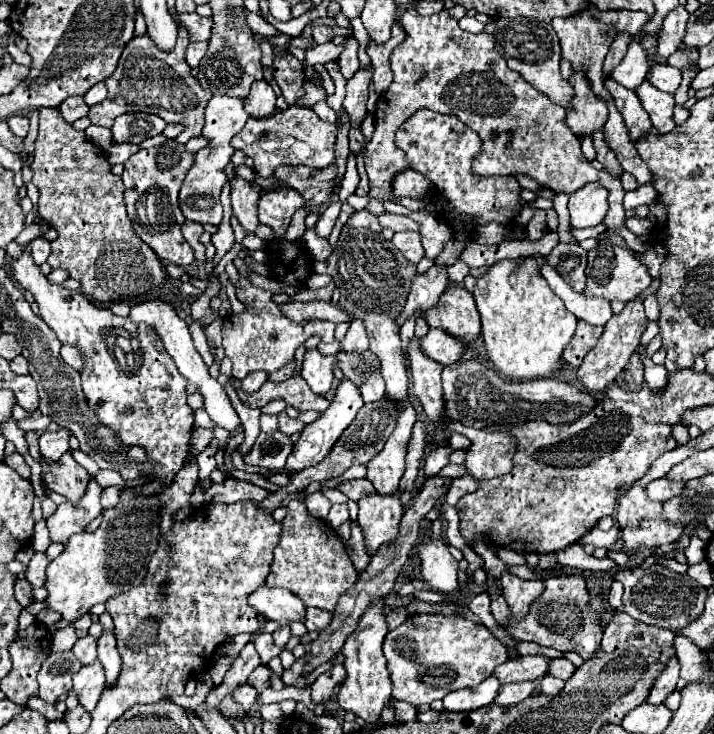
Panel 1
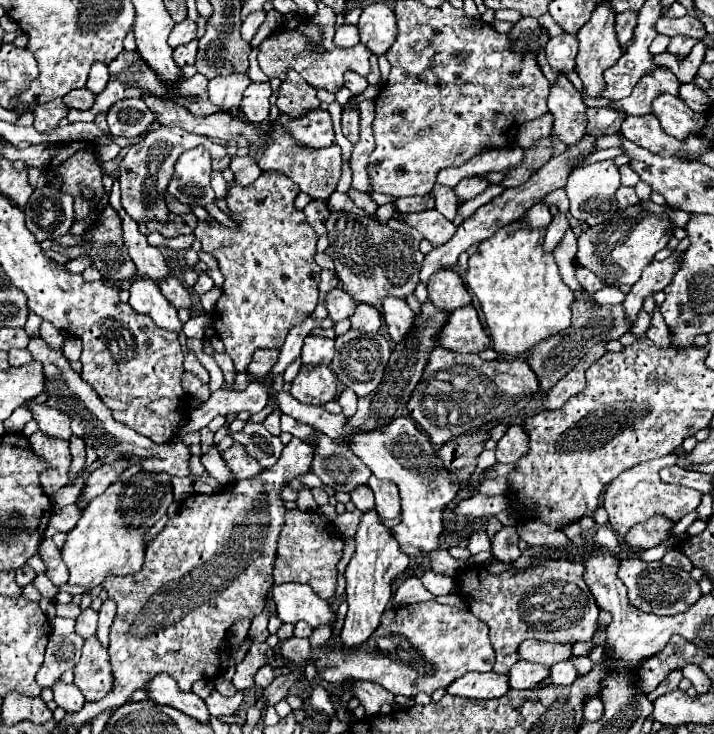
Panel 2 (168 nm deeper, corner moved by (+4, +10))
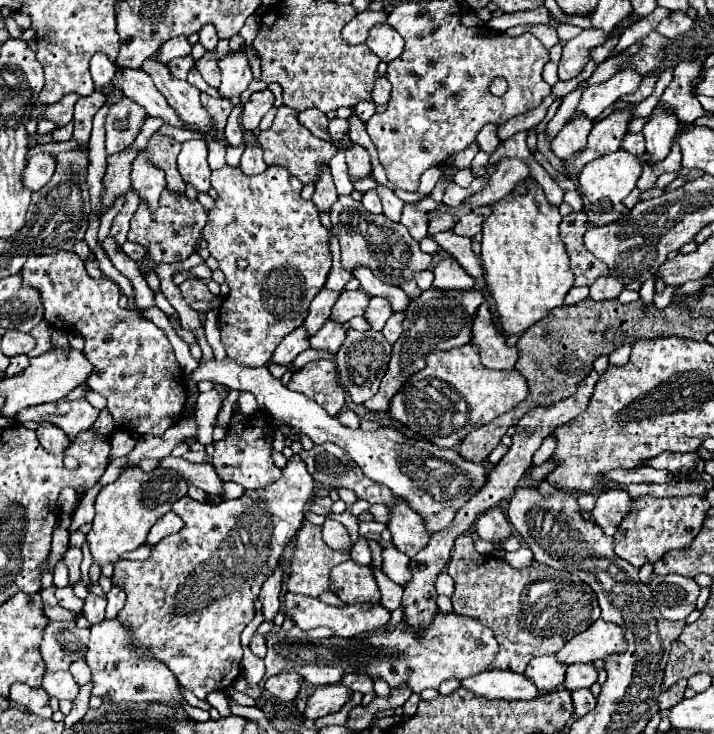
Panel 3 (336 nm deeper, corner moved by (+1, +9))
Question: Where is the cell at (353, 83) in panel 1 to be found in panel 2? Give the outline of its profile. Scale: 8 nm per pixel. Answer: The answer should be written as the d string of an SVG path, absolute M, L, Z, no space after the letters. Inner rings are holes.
M352 100L346 104L342 112L342 132L352 144L356 144L358 142L358 108L350 108L350 106L352 106Z

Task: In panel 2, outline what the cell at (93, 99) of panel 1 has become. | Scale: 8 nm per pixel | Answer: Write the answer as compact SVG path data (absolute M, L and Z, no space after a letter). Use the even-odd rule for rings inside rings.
M96 62L96 64L92 64L92 68L90 68L90 76L88 76L88 82L86 82L86 88L90 90L90 92L94 92L94 94L100 94L104 88L106 88L106 84L108 84L108 66L104 64L104 62Z

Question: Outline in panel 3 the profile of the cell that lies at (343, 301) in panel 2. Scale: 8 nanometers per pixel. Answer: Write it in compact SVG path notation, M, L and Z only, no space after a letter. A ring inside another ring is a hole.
M341 291L339 299L335 301L335 307L331 309L331 319L337 323L347 323L351 317L363 315L365 307L369 303L369 295L359 291Z

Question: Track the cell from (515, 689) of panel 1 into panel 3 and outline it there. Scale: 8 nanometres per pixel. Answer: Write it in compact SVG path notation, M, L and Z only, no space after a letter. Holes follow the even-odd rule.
M543 655L543 657L535 657L531 659L531 663L525 669L527 679L531 679L535 683L535 687L539 691L553 691L557 689L563 679L565 679L565 669L567 665L559 663L555 659L555 655Z

